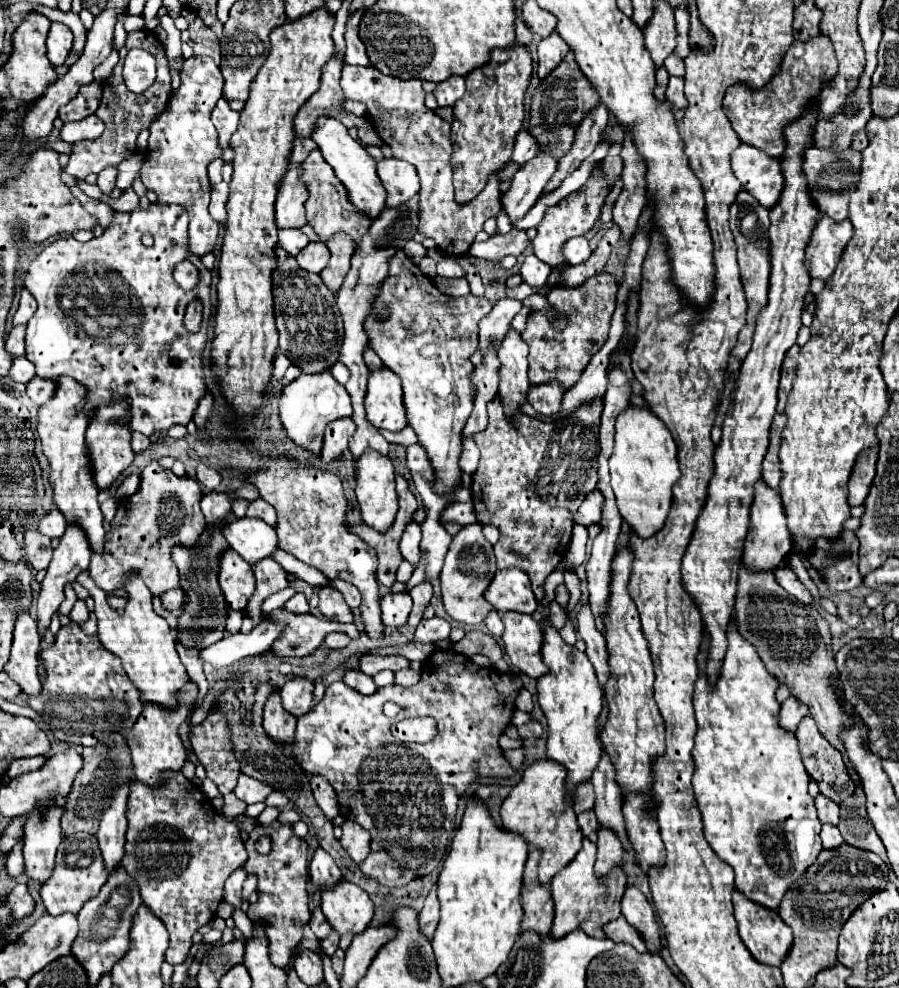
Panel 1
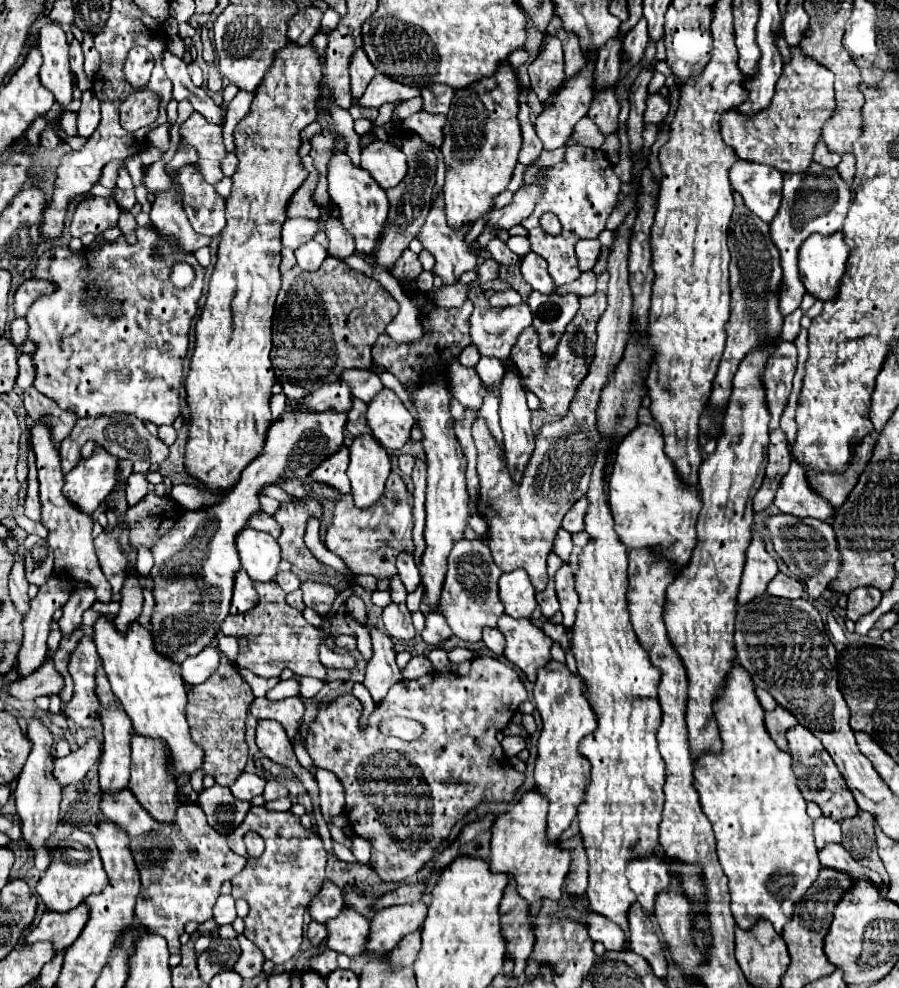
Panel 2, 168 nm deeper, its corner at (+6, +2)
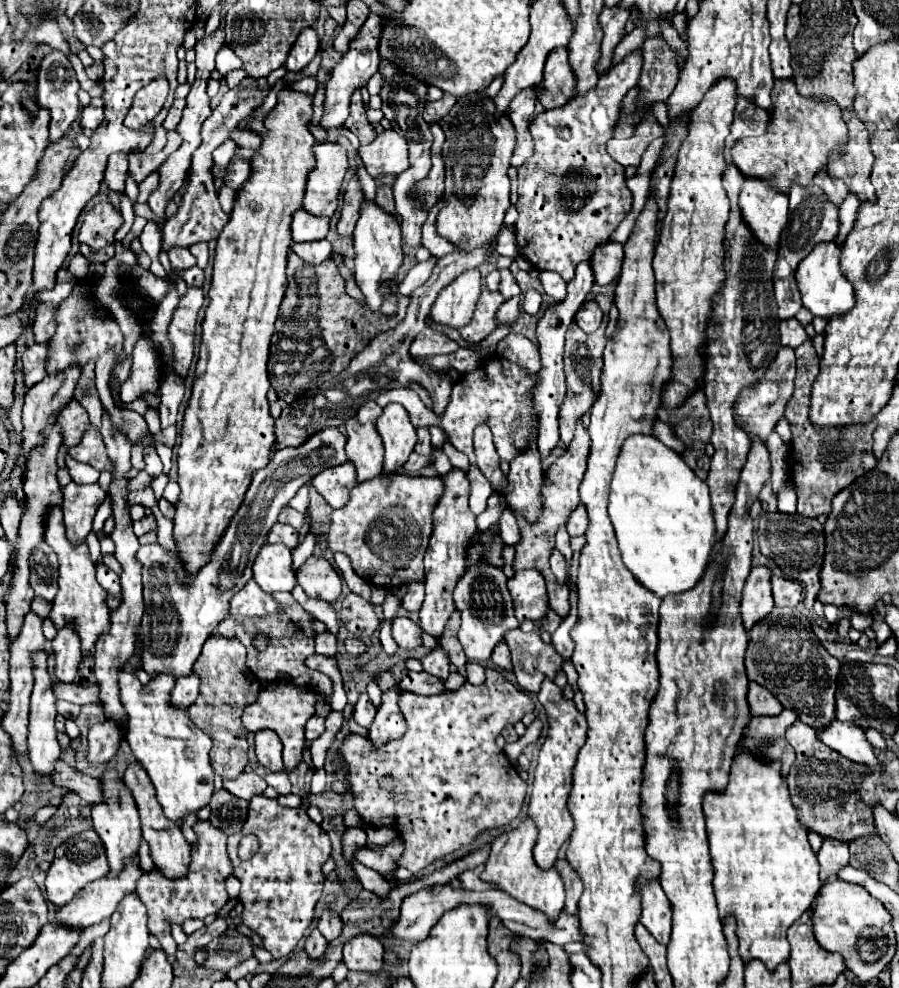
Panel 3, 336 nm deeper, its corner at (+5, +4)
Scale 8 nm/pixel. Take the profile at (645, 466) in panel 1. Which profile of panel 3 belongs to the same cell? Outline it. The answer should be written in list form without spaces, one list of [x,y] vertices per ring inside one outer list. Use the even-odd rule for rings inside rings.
[[[632,435],[626,439],[612,477],[608,513],[616,529],[624,565],[650,593],[654,593],[656,597],[684,593],[694,589],[694,585],[702,579],[710,563],[716,533],[708,485],[694,475],[694,471],[682,461],[676,451],[668,449],[656,437]]]

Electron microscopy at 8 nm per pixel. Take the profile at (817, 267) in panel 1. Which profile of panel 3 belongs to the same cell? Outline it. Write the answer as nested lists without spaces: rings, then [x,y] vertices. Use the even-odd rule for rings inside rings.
[[[834,241],[816,245],[814,251],[798,265],[794,277],[802,295],[802,303],[814,317],[832,319],[848,313],[854,307],[854,289],[840,271],[840,247]]]

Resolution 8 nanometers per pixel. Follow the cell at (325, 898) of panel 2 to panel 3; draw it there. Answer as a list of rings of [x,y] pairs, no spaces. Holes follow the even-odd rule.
[[[326,909],[324,915],[322,915],[322,919],[318,921],[318,929],[326,937],[326,943],[338,939],[338,935],[342,931],[342,919],[340,919],[340,915],[334,913],[334,911],[330,911],[330,909]]]

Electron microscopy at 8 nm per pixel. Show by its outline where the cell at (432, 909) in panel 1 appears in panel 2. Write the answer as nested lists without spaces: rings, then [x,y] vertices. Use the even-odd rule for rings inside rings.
[[[421,931],[405,935],[405,939],[401,939],[401,943],[397,943],[397,947],[389,953],[389,959],[393,967],[411,967],[415,963],[419,949],[421,949]]]

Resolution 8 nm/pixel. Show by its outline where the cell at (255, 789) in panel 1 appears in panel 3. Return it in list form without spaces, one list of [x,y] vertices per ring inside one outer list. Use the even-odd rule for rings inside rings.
[[[242,773],[236,779],[224,779],[224,789],[246,801],[250,801],[254,795],[264,793],[266,787],[266,781],[256,773]]]

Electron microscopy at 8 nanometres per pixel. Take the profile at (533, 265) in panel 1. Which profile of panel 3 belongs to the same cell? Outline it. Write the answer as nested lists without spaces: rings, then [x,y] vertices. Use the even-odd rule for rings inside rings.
[[[542,271],[538,277],[540,277],[540,283],[542,283],[544,291],[546,291],[550,297],[554,297],[554,299],[566,297],[566,281],[562,281],[562,277],[558,277],[558,273]]]

